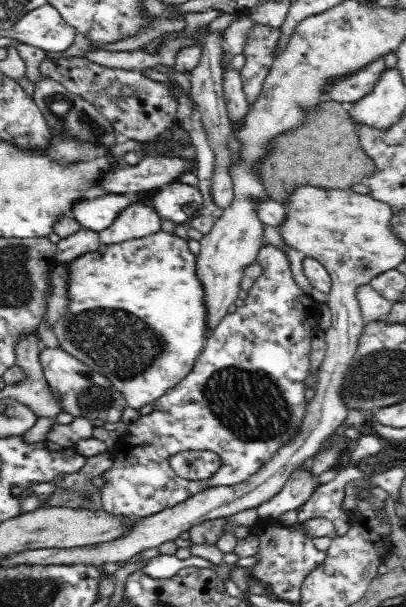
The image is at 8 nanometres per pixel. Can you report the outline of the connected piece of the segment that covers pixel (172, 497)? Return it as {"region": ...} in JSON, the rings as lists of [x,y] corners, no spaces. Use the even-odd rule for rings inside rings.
{"region":[[[273,245],[264,246],[259,250],[255,262],[261,265],[261,276],[255,280],[253,287],[248,291],[244,304],[236,308],[215,327],[212,335],[204,341],[204,346],[199,358],[195,361],[191,372],[179,381],[179,384],[166,390],[163,396],[153,401],[152,411],[147,415],[141,415],[136,421],[127,424],[126,433],[121,436],[117,443],[110,450],[113,466],[102,474],[105,479],[105,488],[101,489],[100,497],[102,498],[103,509],[107,513],[115,516],[127,518],[147,517],[158,514],[165,509],[171,509],[173,505],[177,505],[191,499],[193,496],[215,487],[233,487],[239,483],[245,482],[250,476],[253,476],[265,462],[269,462],[273,458],[273,454],[277,452],[280,446],[285,442],[289,442],[299,430],[301,422],[305,416],[307,402],[305,401],[305,378],[309,374],[309,360],[311,354],[311,342],[319,330],[319,309],[316,302],[310,295],[304,293],[302,288],[295,283],[293,274],[287,255]],[[183,451],[211,451],[215,452],[220,458],[221,465],[219,469],[209,478],[203,480],[186,480],[180,477],[170,465],[170,458]]]}

